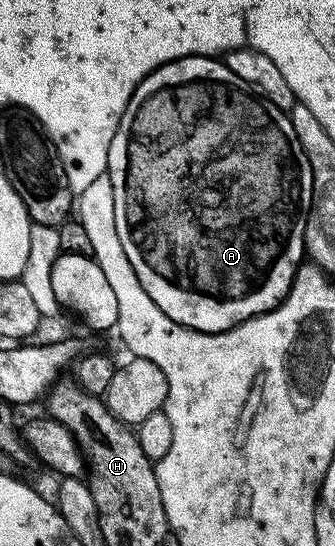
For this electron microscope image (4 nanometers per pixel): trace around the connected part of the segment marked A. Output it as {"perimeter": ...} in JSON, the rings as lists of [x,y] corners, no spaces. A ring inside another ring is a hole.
{"perimeter":[[[184,57],[184,58],[183,58],[183,59],[179,59],[179,60],[178,60],[178,61],[172,61],[172,62],[171,62],[171,63],[167,63],[167,64],[166,64],[166,65],[164,65],[164,66],[163,66],[163,67],[159,67],[159,68],[158,68],[158,69],[157,69],[157,70],[155,70],[155,71],[154,71],[154,73],[152,73],[152,74],[151,74],[151,75],[147,75],[147,76],[146,76],[146,77],[145,77],[145,78],[144,78],[144,80],[142,80],[142,81],[141,81],[141,83],[140,83],[140,85],[139,85],[139,87],[138,87],[138,88],[137,88],[137,90],[136,90],[136,91],[135,91],[135,92],[134,92],[134,93],[133,93],[133,97],[132,97],[132,99],[131,99],[131,100],[129,100],[129,106],[128,106],[128,107],[126,107],[126,108],[125,108],[125,114],[123,114],[123,116],[122,116],[122,117],[121,117],[121,125],[120,125],[120,126],[119,126],[119,127],[118,127],[118,128],[117,128],[117,131],[116,131],[116,133],[115,133],[115,139],[114,139],[114,140],[113,140],[113,152],[112,152],[112,156],[110,156],[110,159],[109,159],[109,169],[110,169],[110,170],[111,170],[111,176],[112,176],[112,178],[113,178],[113,179],[112,179],[112,181],[111,181],[111,187],[115,187],[115,195],[114,195],[114,196],[113,196],[113,198],[114,198],[114,199],[115,199],[115,229],[116,229],[116,231],[117,231],[117,234],[118,234],[118,235],[119,235],[119,240],[120,240],[120,241],[121,241],[121,242],[123,242],[123,251],[127,251],[127,259],[131,259],[131,267],[135,267],[135,275],[139,275],[139,283],[143,283],[143,291],[147,291],[147,295],[151,295],[151,299],[152,299],[152,300],[153,300],[153,302],[154,302],[154,303],[155,303],[155,304],[156,304],[156,305],[157,305],[157,306],[158,306],[158,307],[159,307],[159,311],[163,311],[163,312],[164,312],[164,313],[166,313],[166,315],[168,315],[168,317],[169,317],[169,318],[170,318],[170,319],[171,319],[171,320],[172,320],[172,321],[174,321],[174,322],[175,322],[175,323],[179,323],[179,324],[180,324],[180,325],[186,325],[186,326],[187,326],[187,327],[188,327],[188,329],[194,329],[194,330],[195,330],[195,331],[199,331],[199,332],[200,332],[200,333],[225,333],[225,332],[227,332],[227,331],[228,331],[228,329],[234,329],[234,328],[235,328],[235,326],[236,326],[236,325],[241,325],[241,324],[243,324],[243,322],[245,322],[245,321],[248,321],[248,320],[249,320],[249,319],[250,319],[250,318],[252,318],[252,317],[255,317],[255,316],[257,316],[257,314],[259,314],[259,307],[261,307],[261,305],[263,305],[263,301],[267,301],[267,299],[269,299],[269,297],[273,297],[273,295],[275,295],[275,293],[273,293],[273,291],[271,291],[271,295],[259,295],[259,299],[249,299],[249,297],[257,297],[257,293],[261,293],[261,291],[262,291],[262,290],[265,290],[265,285],[269,285],[269,281],[273,281],[273,272],[276,272],[276,269],[277,269],[277,267],[278,267],[278,265],[283,265],[283,271],[281,271],[281,275],[283,275],[283,277],[275,277],[275,281],[273,281],[273,283],[271,283],[271,285],[286,285],[286,286],[287,286],[287,287],[288,287],[288,288],[291,288],[291,286],[289,286],[289,284],[287,284],[287,279],[293,279],[293,278],[294,278],[294,277],[295,277],[295,276],[296,276],[296,274],[297,274],[297,270],[298,270],[298,268],[299,268],[299,266],[300,266],[300,265],[301,265],[301,264],[302,264],[302,261],[303,261],[303,258],[301,258],[301,255],[302,255],[302,257],[303,257],[303,256],[304,256],[304,253],[305,253],[305,252],[306,252],[306,250],[305,250],[305,229],[306,229],[306,228],[307,228],[307,227],[308,227],[308,219],[309,219],[309,213],[310,213],[310,210],[311,210],[311,208],[313,208],[313,176],[312,176],[312,175],[311,175],[311,163],[307,163],[307,155],[303,155],[303,151],[302,151],[302,150],[301,150],[301,144],[300,144],[300,143],[299,143],[299,139],[298,139],[298,138],[297,138],[297,136],[296,136],[296,135],[295,135],[295,127],[294,127],[294,126],[293,126],[293,123],[292,123],[292,120],[291,120],[291,117],[290,117],[290,114],[289,114],[289,113],[288,113],[288,112],[286,112],[286,110],[283,110],[283,109],[280,109],[280,108],[279,108],[279,107],[275,107],[275,106],[274,106],[274,105],[273,105],[273,104],[271,104],[271,103],[270,103],[270,101],[267,101],[267,100],[265,100],[265,98],[264,98],[264,97],[262,97],[262,96],[260,96],[260,95],[258,95],[258,94],[257,94],[257,93],[256,93],[256,92],[254,92],[254,90],[252,90],[252,89],[250,89],[250,88],[249,88],[249,86],[248,86],[248,85],[246,85],[246,84],[245,84],[245,81],[244,81],[244,80],[243,80],[243,79],[239,79],[239,75],[235,75],[235,74],[234,74],[234,73],[232,73],[232,72],[231,72],[231,70],[229,70],[229,68],[228,68],[228,66],[226,66],[226,65],[225,65],[225,64],[224,64],[224,62],[221,62],[221,61],[220,61],[220,60],[217,60],[217,59],[212,59],[212,58],[209,58],[209,57]]]}

